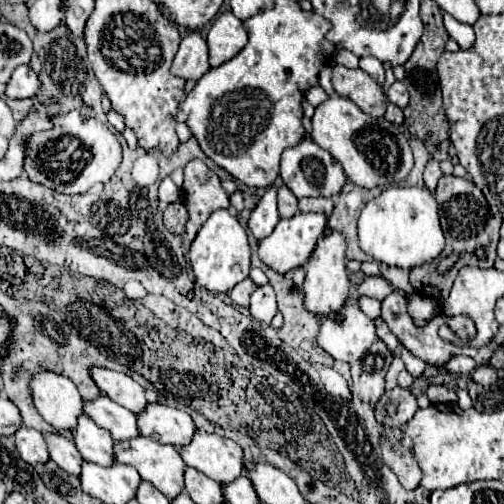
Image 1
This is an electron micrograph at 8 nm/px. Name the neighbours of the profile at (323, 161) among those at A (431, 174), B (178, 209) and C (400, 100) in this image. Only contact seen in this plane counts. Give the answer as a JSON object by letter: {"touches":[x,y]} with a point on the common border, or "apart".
{"A":"apart","B":"apart","C":"apart"}

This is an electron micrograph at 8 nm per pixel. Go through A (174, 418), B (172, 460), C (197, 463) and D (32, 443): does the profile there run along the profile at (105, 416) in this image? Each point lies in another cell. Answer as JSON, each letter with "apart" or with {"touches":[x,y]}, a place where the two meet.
{"A":{"touches":[137,424]},"B":{"touches":[127,439]},"C":"apart","D":"apart"}

